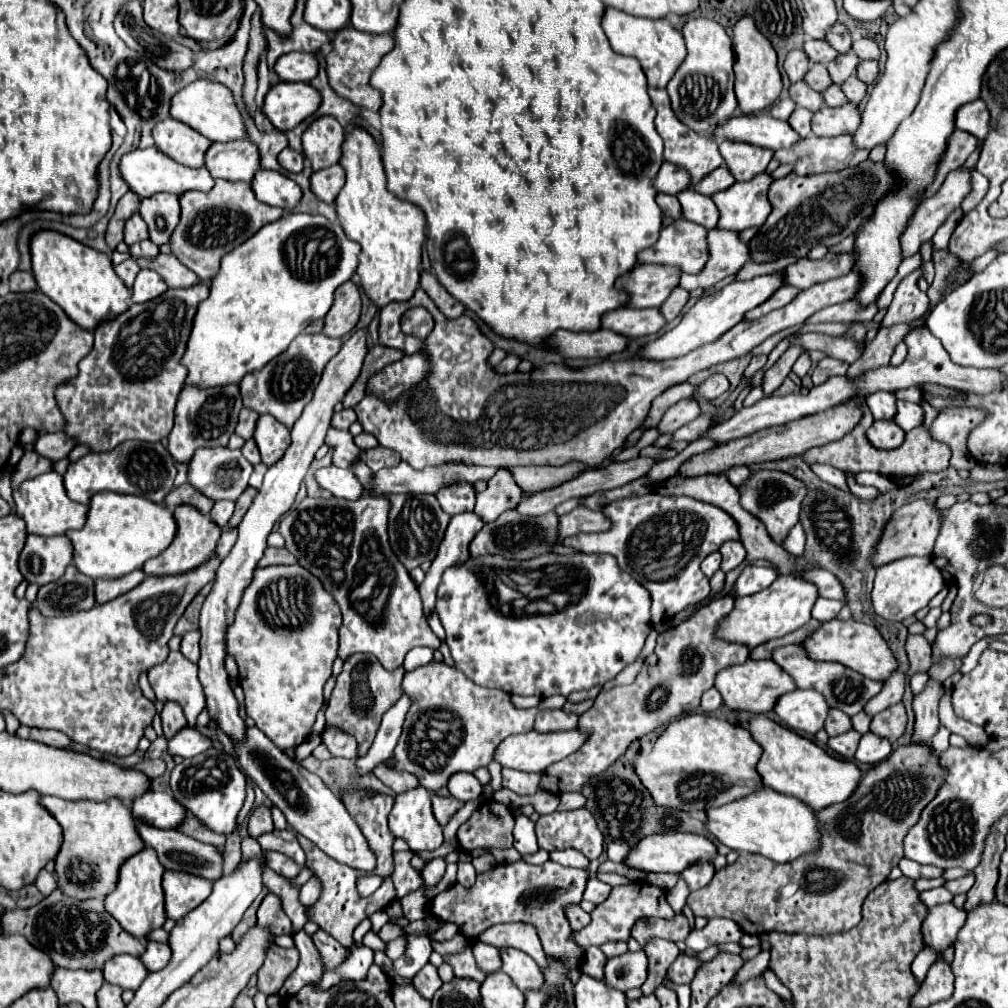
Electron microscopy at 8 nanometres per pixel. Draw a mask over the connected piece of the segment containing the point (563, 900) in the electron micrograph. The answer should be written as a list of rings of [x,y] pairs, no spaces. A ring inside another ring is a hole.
[[[516,861],[508,865],[496,865],[490,871],[480,873],[472,889],[464,889],[458,883],[452,885],[450,889],[436,895],[436,899],[432,899],[430,913],[444,923],[456,923],[458,933],[466,937],[468,945],[464,947],[464,951],[456,955],[444,955],[444,963],[448,963],[454,969],[454,977],[474,979],[482,983],[486,979],[486,973],[476,967],[472,955],[472,943],[478,941],[478,937],[492,925],[524,921],[532,923],[538,929],[540,941],[548,957],[558,959],[568,969],[578,969],[584,961],[586,951],[572,941],[574,931],[566,919],[564,907],[568,903],[580,905],[586,881],[588,873],[584,869],[562,867],[554,861],[546,861],[544,865],[528,865],[524,861]]]

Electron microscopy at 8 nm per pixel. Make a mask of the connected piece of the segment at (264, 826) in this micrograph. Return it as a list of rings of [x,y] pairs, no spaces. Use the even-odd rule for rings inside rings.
[[[266,805],[256,807],[248,817],[248,835],[258,839],[260,835],[264,835],[272,829],[274,829],[274,825],[272,825],[272,817],[270,817],[270,807],[266,807]]]

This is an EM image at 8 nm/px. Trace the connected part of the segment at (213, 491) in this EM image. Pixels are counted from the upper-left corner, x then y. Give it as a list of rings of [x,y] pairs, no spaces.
[[[212,447],[212,449],[198,449],[188,463],[188,483],[196,487],[202,495],[210,497],[212,501],[230,499],[236,501],[244,489],[248,487],[248,479],[252,473],[252,465],[246,461],[242,451],[232,451],[228,447]]]

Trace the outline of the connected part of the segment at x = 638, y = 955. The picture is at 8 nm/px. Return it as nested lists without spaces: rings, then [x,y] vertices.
[[[626,951],[624,955],[612,957],[606,963],[604,981],[608,987],[628,991],[632,987],[642,987],[648,975],[648,959],[644,951]]]

